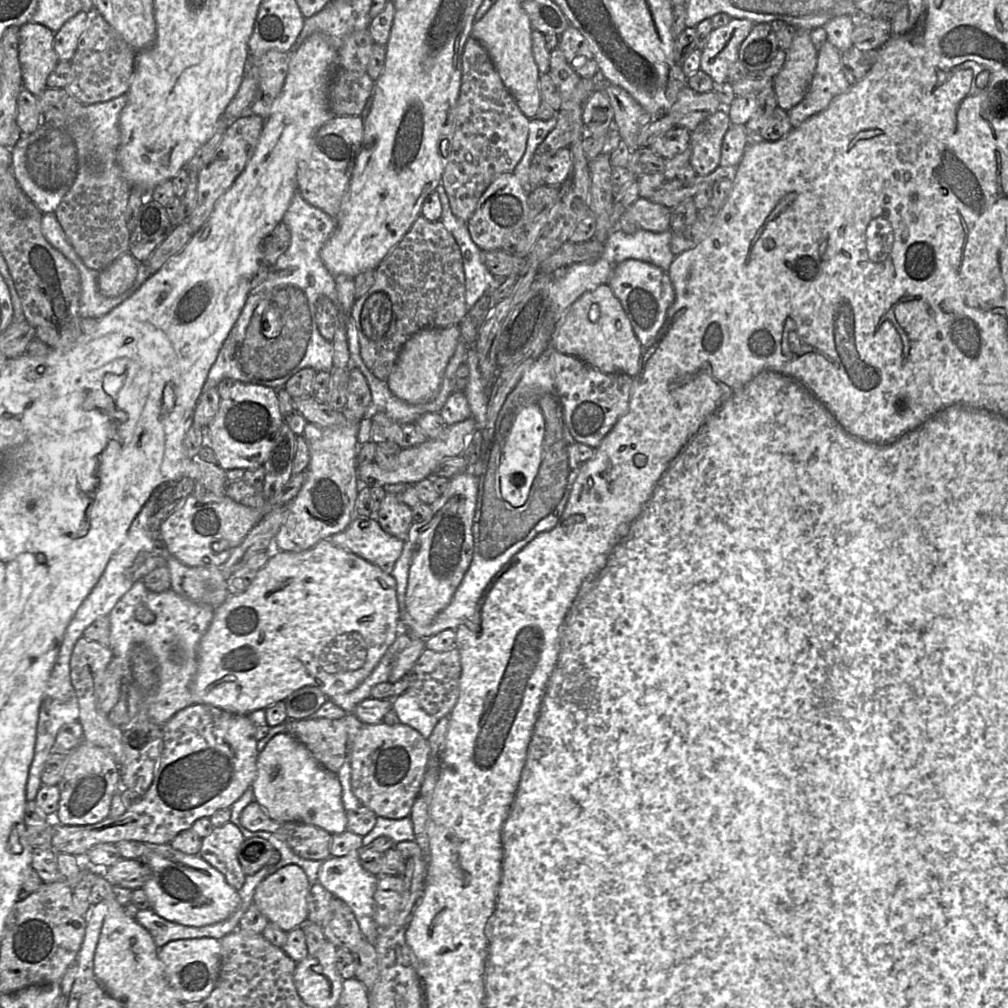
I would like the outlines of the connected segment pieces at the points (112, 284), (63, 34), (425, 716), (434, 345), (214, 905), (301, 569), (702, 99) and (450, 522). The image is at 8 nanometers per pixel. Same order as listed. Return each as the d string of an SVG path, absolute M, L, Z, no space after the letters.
M126 252L115 259L107 268L100 271L97 285L105 297L117 297L130 289L137 276L138 265L143 263Z
M81 10L55 33L54 50L59 61L71 61L76 52L78 40L87 29L92 14L98 13L96 10L90 12Z
M406 691L391 701L399 722L414 728L425 739L428 739L438 719L420 707L412 691Z
M459 325L446 328L425 328L412 335L402 346L388 377L390 391L413 405L431 401L439 392L446 366L461 340Z
M170 843L146 845L147 854L137 860L145 861L150 869L150 878L143 889L157 915L181 925L203 927L229 918L238 909L238 892L199 854L185 854L172 848Z
M329 539L320 541L313 548L306 550L304 552L296 553L296 552L276 550L272 552L271 557L269 558L266 565L259 570L259 572L257 573L256 577L254 578L250 586L243 593L237 595L230 595L229 598L223 604L221 604L219 607L215 609L211 624L207 629L207 631L205 632L205 634L203 635L203 637L201 638L201 641L199 643L198 657L197 657L197 672L195 674L193 682L191 683L191 696L195 704L212 705L214 707L220 708L222 710L225 710L233 714L242 714L247 716L253 711L266 709L269 706L274 705L279 701L284 701L294 691L305 686L314 686L319 688L327 696L327 698L330 699L335 695L348 693L356 689L371 674L371 672L377 666L377 664L384 656L389 646L395 641L399 631L400 631L400 608L397 601L396 580L391 574L385 573L378 566L366 561L365 559L349 551L336 547Z
M686 85L667 114L673 117L676 127L685 127L692 132L705 118L722 107L714 91L698 93Z
M466 471L450 479L447 489L440 494L431 507L431 518L425 522L412 522L408 531L411 544L411 566L405 597L406 615L420 626L427 626L451 602L472 559L473 533L472 524L476 510L478 478L471 471Z

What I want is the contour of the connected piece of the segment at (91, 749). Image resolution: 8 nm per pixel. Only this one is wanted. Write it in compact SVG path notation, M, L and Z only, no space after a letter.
M82 741L66 755L63 775L57 784L60 792L57 821L63 825L91 825L109 817L111 801L119 790L119 764L104 748Z

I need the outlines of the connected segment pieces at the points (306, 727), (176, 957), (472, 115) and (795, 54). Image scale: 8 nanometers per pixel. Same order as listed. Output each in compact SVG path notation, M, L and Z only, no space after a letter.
M345 717L287 721L285 733L305 745L325 769L338 774L347 757Z
M210 937L179 939L171 941L158 950L170 985L179 999L184 1002L201 1002L215 989L219 976L221 945L219 940Z
M470 36L462 54L455 129L441 180L457 218L467 223L488 186L500 174L514 172L526 149L529 122L504 86L486 49Z
M797 28L786 60L773 79L777 105L785 111L791 110L805 97L817 66L818 49L814 46L810 30Z

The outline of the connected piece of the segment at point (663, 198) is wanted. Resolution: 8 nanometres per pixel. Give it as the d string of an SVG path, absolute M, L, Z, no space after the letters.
M718 166L713 172L707 175L696 175L693 180L679 181L674 178L667 180L649 198L653 202L673 209L687 198L693 198L697 192L707 185L714 185L720 179L734 179L736 167Z

